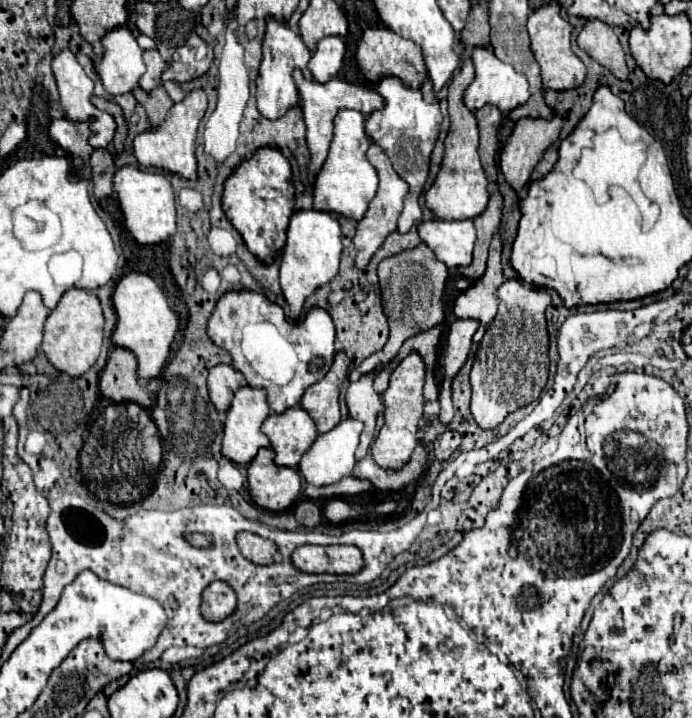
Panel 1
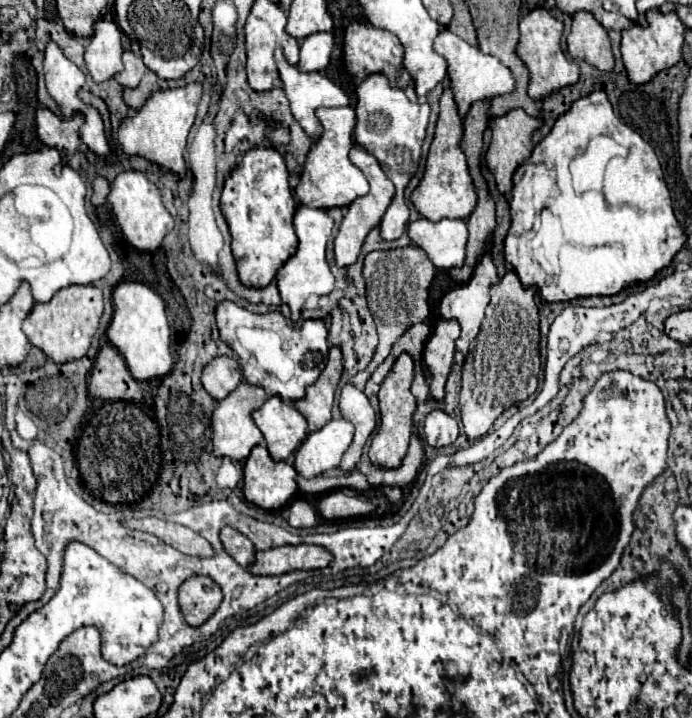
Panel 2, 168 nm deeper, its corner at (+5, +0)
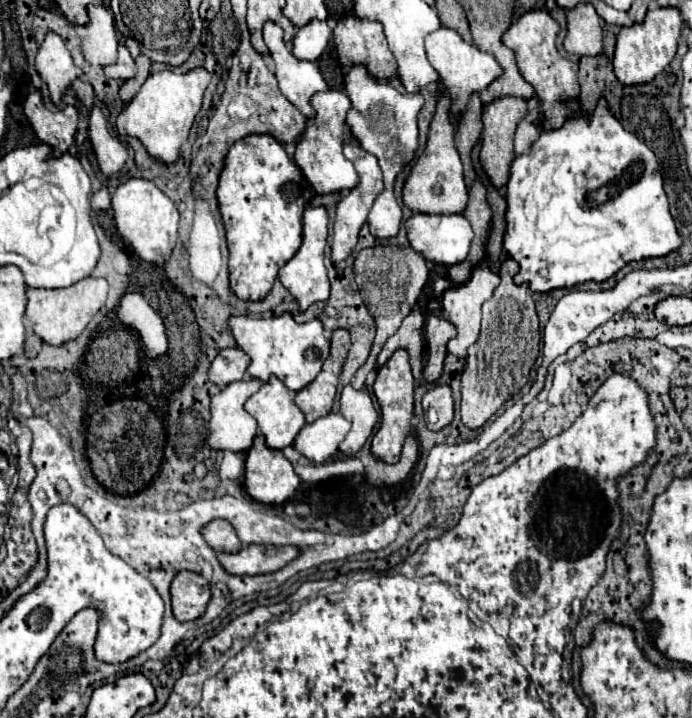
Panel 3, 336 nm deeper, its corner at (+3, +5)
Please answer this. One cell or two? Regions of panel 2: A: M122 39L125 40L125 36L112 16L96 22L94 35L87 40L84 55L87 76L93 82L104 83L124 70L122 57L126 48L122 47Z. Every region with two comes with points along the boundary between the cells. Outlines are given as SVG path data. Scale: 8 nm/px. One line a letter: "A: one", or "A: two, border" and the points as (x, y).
A: one

